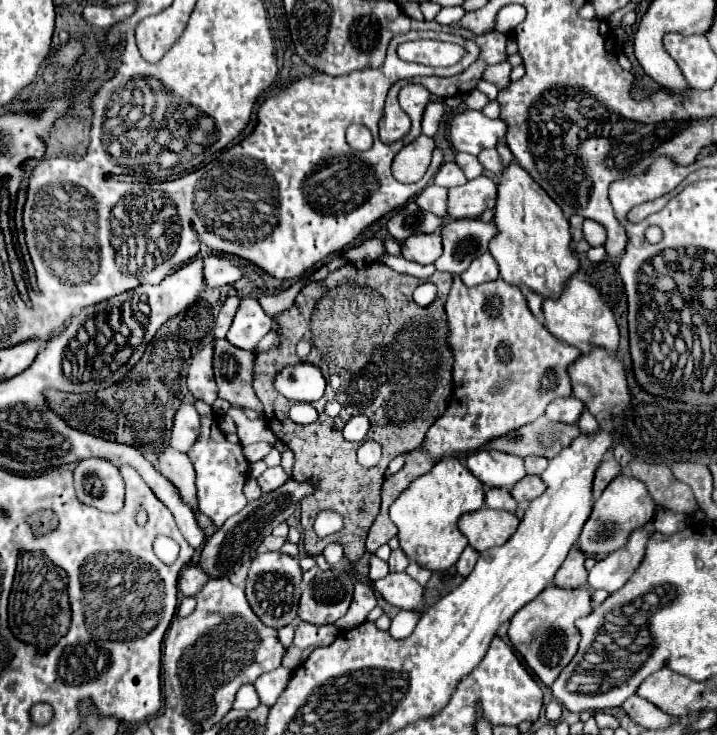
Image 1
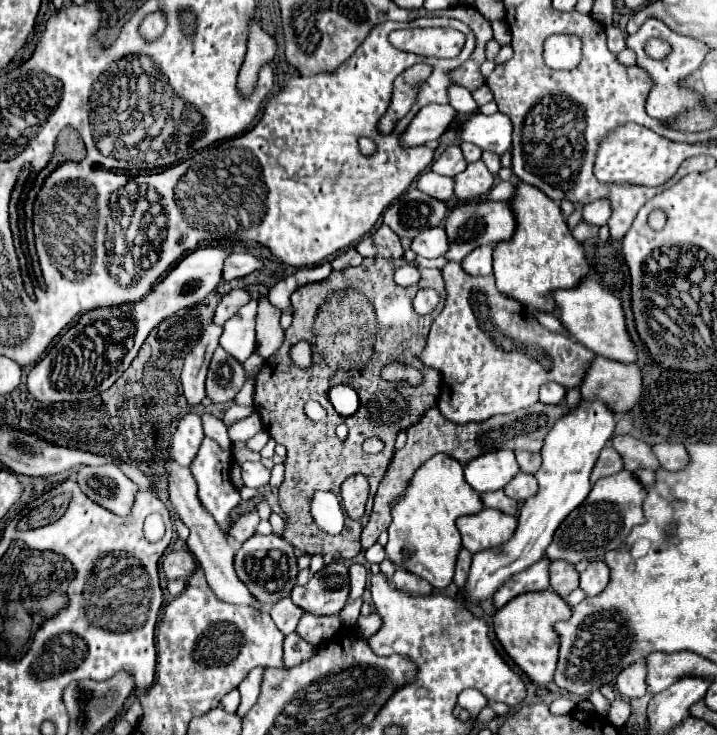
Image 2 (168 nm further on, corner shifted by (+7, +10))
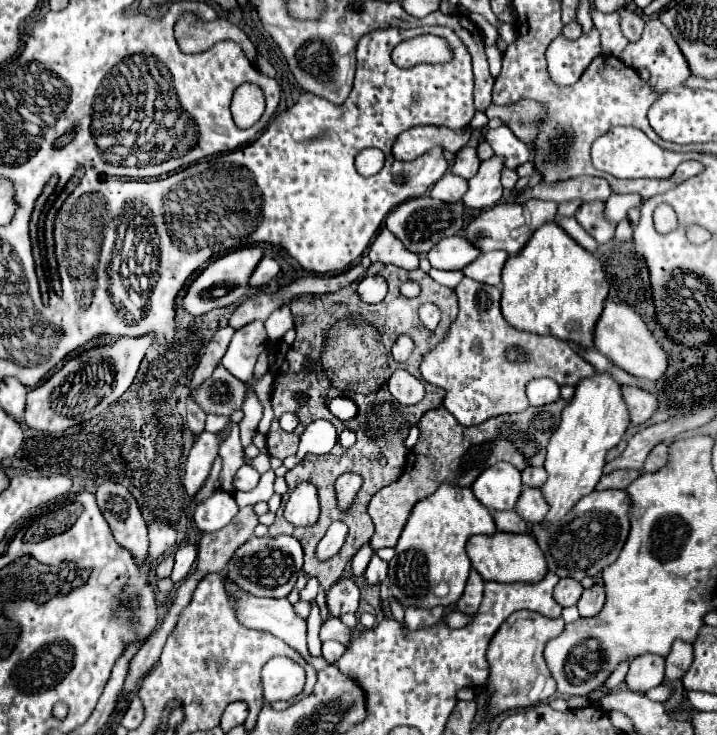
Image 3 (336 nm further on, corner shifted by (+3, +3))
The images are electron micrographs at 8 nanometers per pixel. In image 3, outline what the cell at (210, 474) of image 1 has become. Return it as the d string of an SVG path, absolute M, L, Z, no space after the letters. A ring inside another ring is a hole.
M216 491L208 501L196 505L196 525L200 531L218 531L238 513L234 497L226 491Z

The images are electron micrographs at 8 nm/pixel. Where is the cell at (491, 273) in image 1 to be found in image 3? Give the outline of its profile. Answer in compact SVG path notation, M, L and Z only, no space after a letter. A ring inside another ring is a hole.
M502 251L484 253L472 265L468 265L464 269L464 275L470 277L470 279L474 279L474 281L480 281L480 283L500 287L500 273L502 273L502 267L504 267L504 263L506 263L508 257L510 255L502 253Z

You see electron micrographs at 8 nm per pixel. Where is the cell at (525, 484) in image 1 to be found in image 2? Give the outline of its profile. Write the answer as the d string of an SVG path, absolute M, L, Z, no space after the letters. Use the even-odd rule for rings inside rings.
M518 472L506 486L504 486L506 496L524 502L526 498L530 498L536 492L536 478L532 474L526 472Z

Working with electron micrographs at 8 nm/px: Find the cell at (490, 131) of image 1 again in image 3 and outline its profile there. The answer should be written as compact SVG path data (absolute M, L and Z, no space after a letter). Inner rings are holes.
M506 125L488 129L486 141L492 145L496 155L502 155L506 159L506 167L510 169L516 169L518 165L530 161L530 149Z

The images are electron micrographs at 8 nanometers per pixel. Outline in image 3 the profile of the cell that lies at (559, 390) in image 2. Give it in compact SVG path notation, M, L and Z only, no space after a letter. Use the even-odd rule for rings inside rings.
M542 377L542 379L534 379L534 381L530 381L530 385L526 385L526 395L528 395L530 405L540 407L546 403L554 403L560 397L560 387L552 379Z

